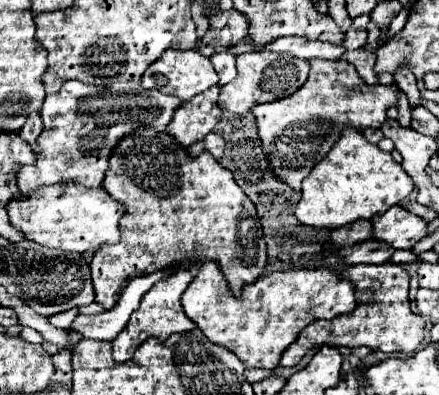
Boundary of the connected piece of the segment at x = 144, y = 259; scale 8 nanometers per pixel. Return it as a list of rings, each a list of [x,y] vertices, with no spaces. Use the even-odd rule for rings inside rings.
[[[140,128],[124,138],[110,156],[110,170],[106,172],[102,186],[106,186],[110,196],[126,206],[120,226],[120,242],[100,246],[90,262],[96,302],[102,304],[104,310],[110,310],[114,302],[118,302],[118,294],[122,294],[126,282],[132,278],[176,266],[200,268],[200,264],[206,260],[218,262],[232,294],[238,298],[242,294],[242,286],[254,284],[264,274],[268,256],[256,208],[234,182],[232,172],[224,170],[208,152],[202,152],[198,158],[190,158],[188,152],[178,146],[176,140],[168,138],[166,132],[148,132],[148,128]]]

